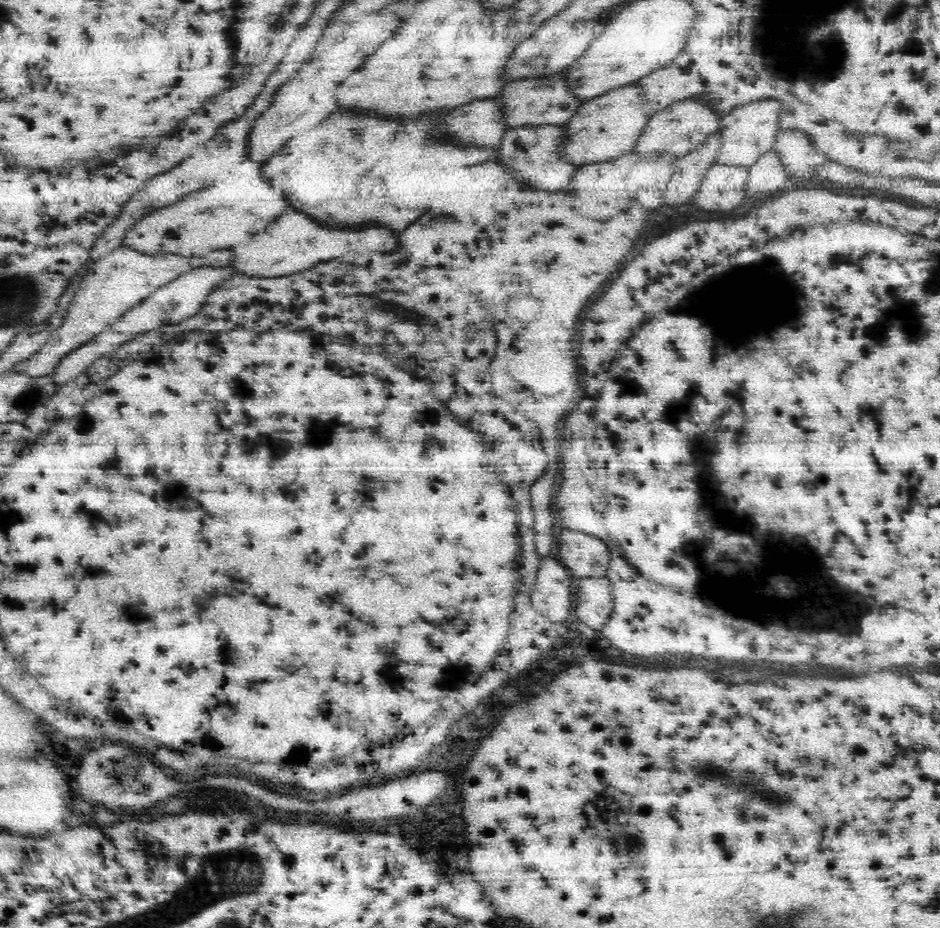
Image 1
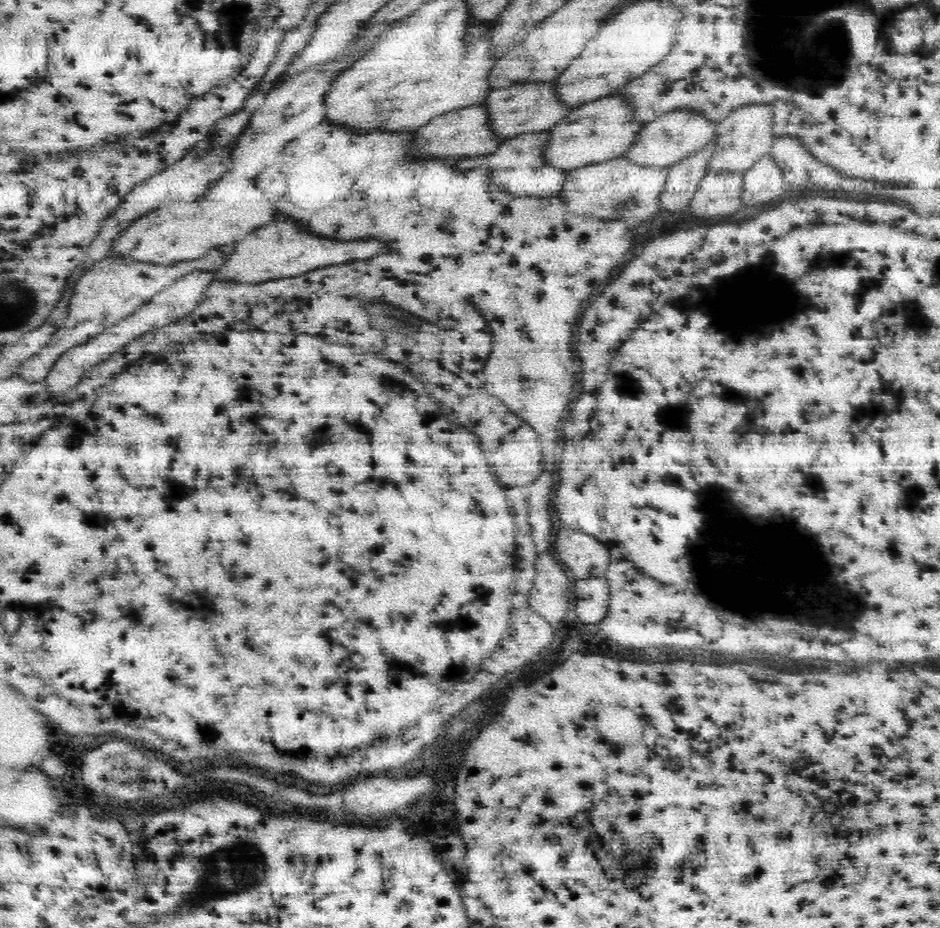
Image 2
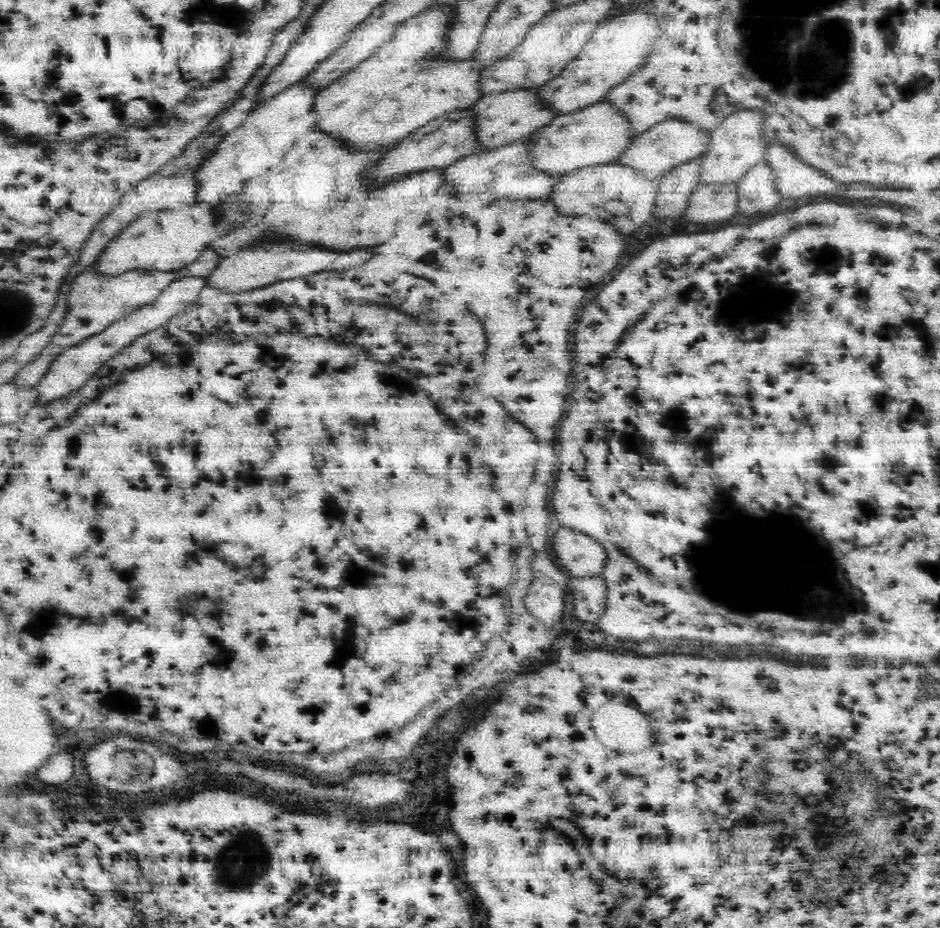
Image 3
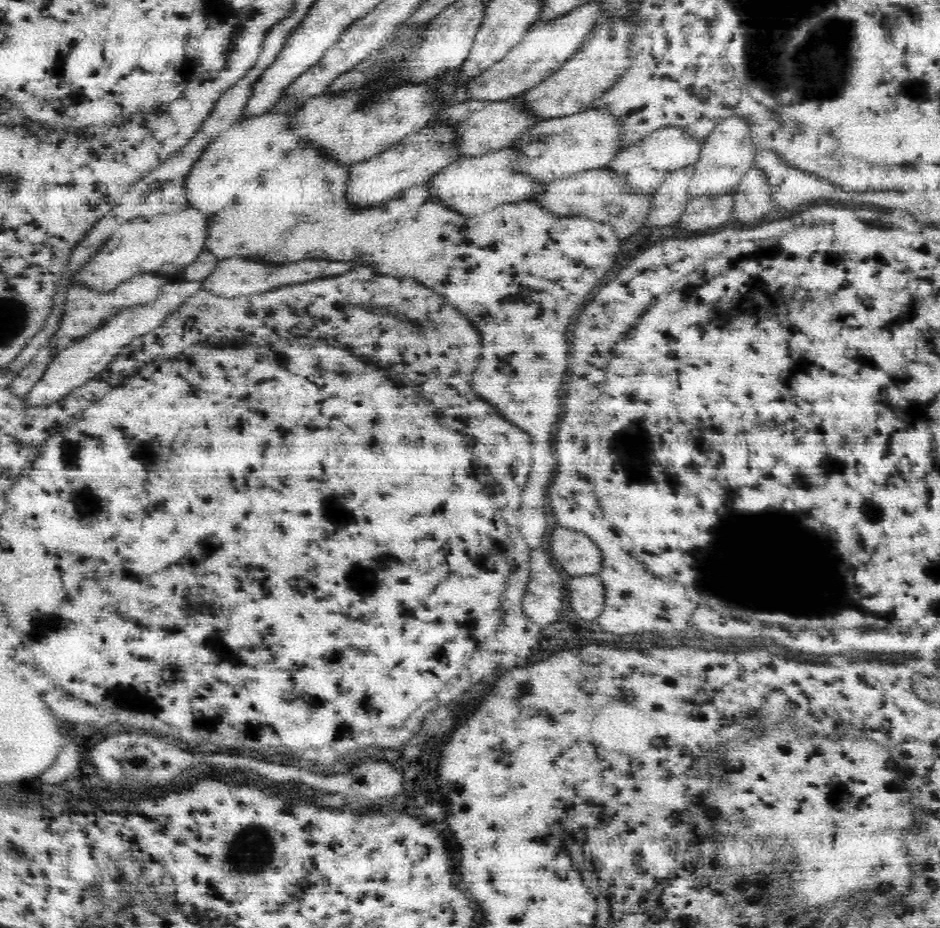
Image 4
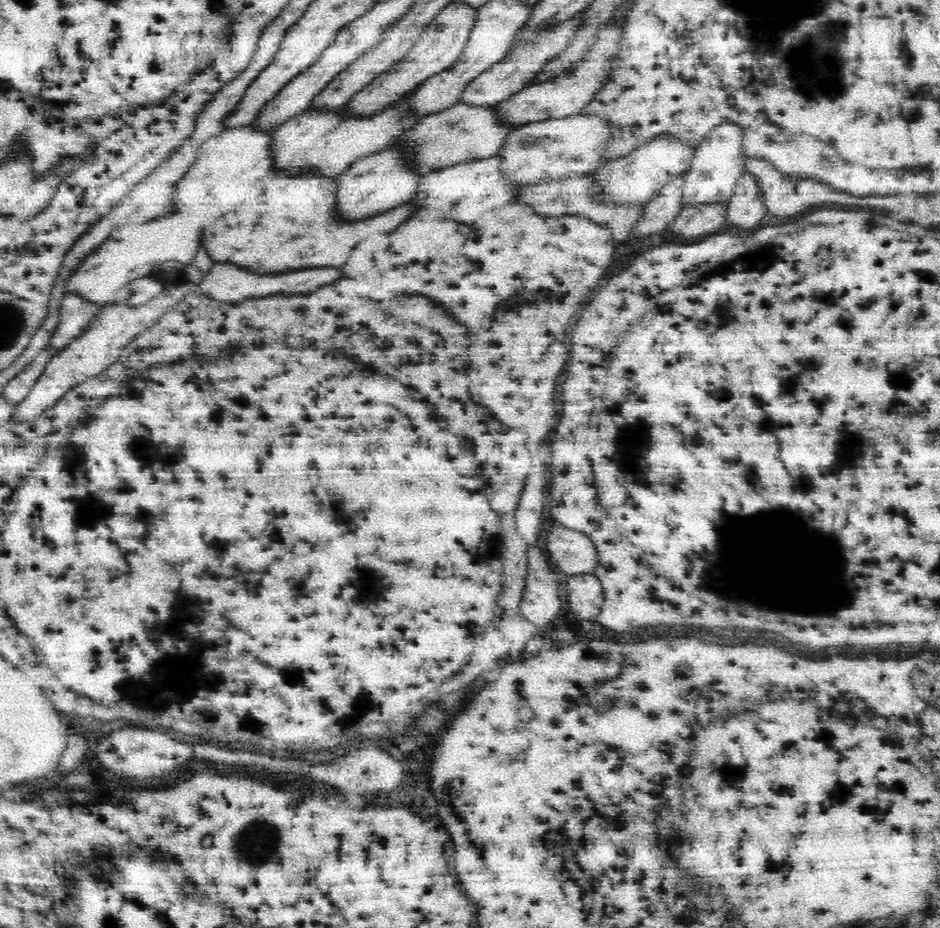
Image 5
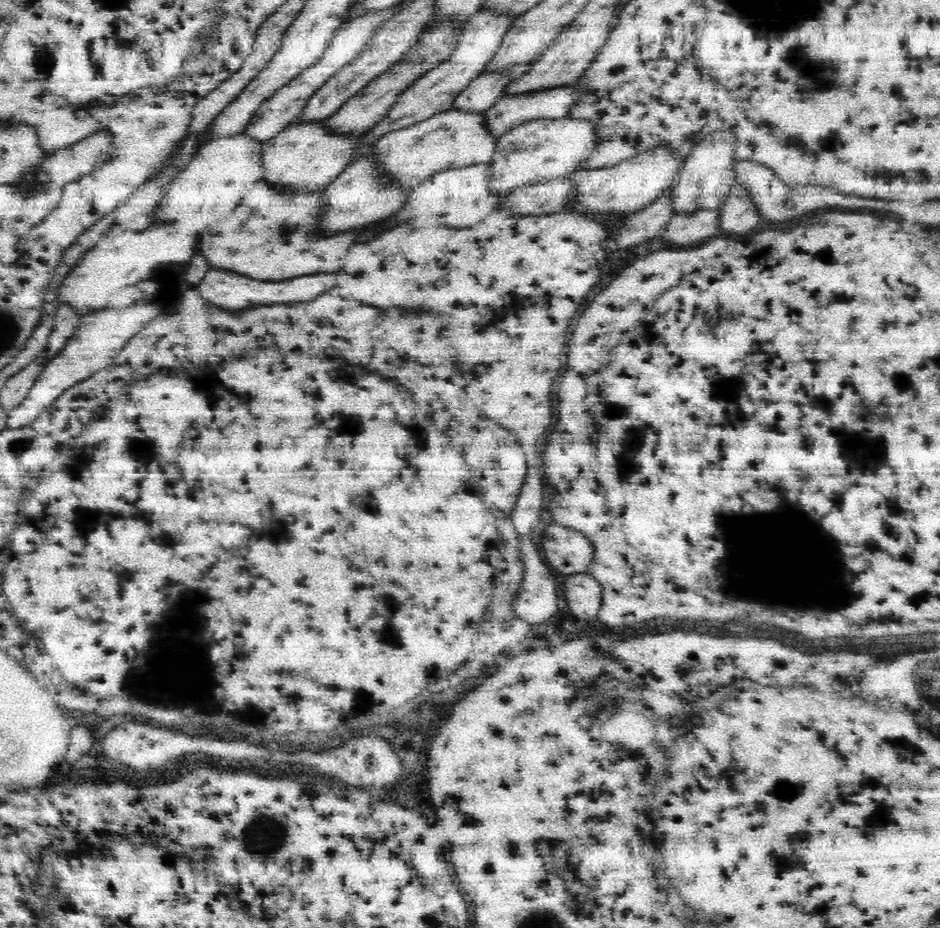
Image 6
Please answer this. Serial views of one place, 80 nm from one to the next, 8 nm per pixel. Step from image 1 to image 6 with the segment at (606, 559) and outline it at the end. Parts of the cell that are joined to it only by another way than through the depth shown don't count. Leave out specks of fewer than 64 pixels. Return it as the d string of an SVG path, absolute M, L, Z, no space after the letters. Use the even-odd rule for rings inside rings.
M550 524L539 535L539 546L544 549L547 564L562 574L586 573L594 558L594 548L578 530Z

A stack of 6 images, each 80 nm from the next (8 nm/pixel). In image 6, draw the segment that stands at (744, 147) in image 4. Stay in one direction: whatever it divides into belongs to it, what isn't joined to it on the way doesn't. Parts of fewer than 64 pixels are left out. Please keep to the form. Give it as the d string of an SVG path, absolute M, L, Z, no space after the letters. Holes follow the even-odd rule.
M720 130L706 136L702 142L686 155L684 166L673 180L664 203L672 206L675 213L694 212L698 209L720 210L726 202L732 187L736 185L734 168L739 161L734 152L736 136L730 131Z

